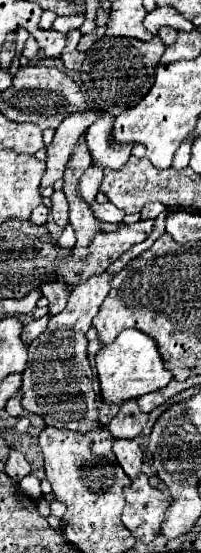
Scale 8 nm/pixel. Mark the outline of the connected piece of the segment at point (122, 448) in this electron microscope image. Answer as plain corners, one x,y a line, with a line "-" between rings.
115,440
113,442
113,452
117,456
117,462
125,470
125,474
133,480
141,472
143,464
143,452
135,440

